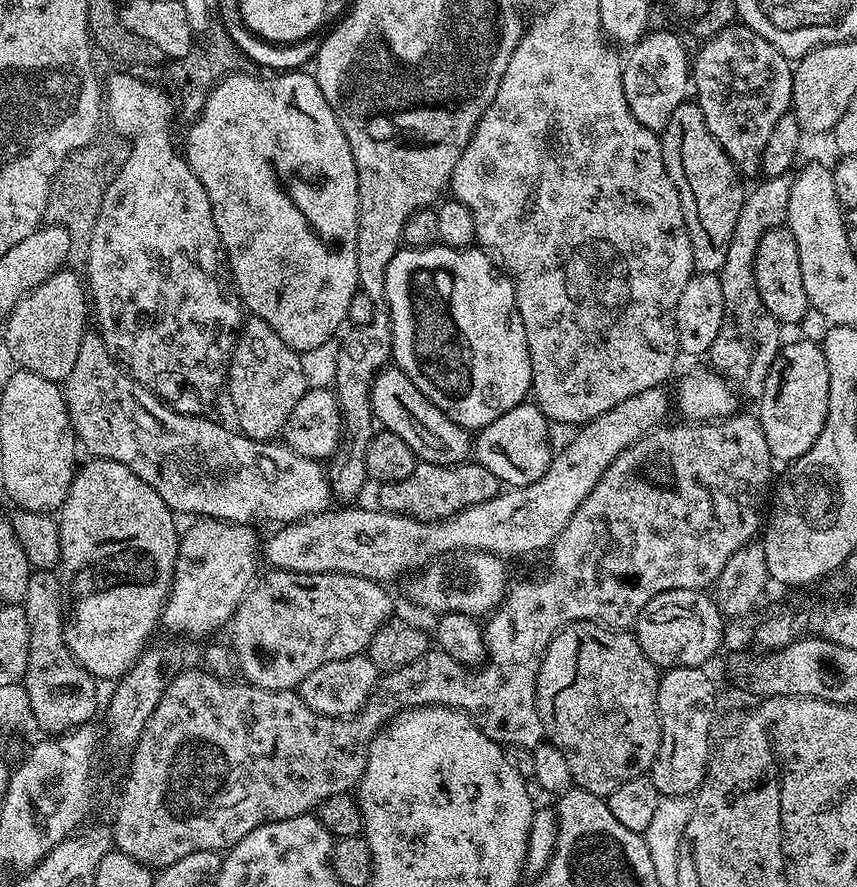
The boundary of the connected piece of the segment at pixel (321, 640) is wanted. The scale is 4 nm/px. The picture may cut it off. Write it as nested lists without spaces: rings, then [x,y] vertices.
[[[272,570],[269,573],[264,581],[261,579],[248,589],[244,601],[230,621],[230,652],[234,657],[235,667],[237,664],[244,675],[241,677],[256,688],[275,692],[299,689],[302,678],[306,678],[306,674],[311,674],[313,670],[318,670],[318,666],[326,666],[326,662],[334,662],[338,658],[361,655],[374,638],[375,632],[393,615],[392,600],[383,583],[341,572]]]

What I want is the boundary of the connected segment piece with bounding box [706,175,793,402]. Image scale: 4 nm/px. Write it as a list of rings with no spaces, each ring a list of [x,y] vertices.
[[[769,176],[761,181],[753,192],[751,189],[745,195],[742,210],[738,210],[738,222],[734,222],[730,250],[718,273],[722,282],[722,330],[718,330],[714,346],[710,346],[706,353],[707,359],[712,359],[711,367],[725,376],[743,399],[745,396],[752,402],[759,401],[766,386],[766,374],[770,374],[770,366],[782,347],[782,325],[774,318],[774,314],[770,314],[770,310],[766,310],[758,294],[756,251],[758,242],[762,242],[767,232],[781,227],[787,221],[793,177]]]

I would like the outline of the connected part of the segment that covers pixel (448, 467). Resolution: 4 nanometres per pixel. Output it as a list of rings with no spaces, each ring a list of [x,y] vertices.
[[[475,462],[463,464],[425,464],[417,463],[410,478],[402,482],[390,482],[379,485],[379,507],[385,512],[399,516],[409,516],[415,520],[445,520],[456,516],[462,510],[478,506],[480,502],[490,502],[502,490],[501,482],[486,470],[486,466]]]

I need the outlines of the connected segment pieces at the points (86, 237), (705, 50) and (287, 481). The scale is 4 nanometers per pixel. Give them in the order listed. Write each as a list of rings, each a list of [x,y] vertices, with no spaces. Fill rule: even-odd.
[[[123,138],[116,140],[97,139],[86,148],[70,154],[66,162],[58,170],[52,180],[52,189],[48,199],[47,215],[55,223],[61,224],[70,234],[70,264],[73,269],[80,270],[88,263],[90,254],[90,238],[94,234],[94,226],[98,222],[98,214],[102,210],[102,198],[106,198],[106,190],[118,178],[122,166],[126,166],[129,143]]]
[[[734,22],[729,28],[709,36],[699,47],[700,53],[697,56],[695,53],[690,64],[695,103],[700,105],[702,118],[706,118],[710,134],[714,134],[718,146],[722,146],[722,150],[731,158],[741,177],[757,175],[760,172],[762,150],[766,150],[766,138],[770,138],[778,118],[782,118],[782,114],[789,112],[792,106],[793,65],[789,57],[783,56],[773,44],[762,38],[762,34],[758,34],[743,22]]]
[[[85,331],[78,350],[78,362],[74,362],[74,370],[70,370],[62,387],[79,447],[83,451],[85,448],[89,452],[87,455],[97,460],[122,462],[122,466],[138,474],[146,486],[153,488],[173,513],[185,512],[192,516],[188,518],[227,520],[229,524],[252,526],[257,523],[255,520],[280,520],[276,522],[285,525],[329,511],[331,504],[328,503],[333,503],[332,486],[321,461],[302,458],[302,454],[283,442],[251,440],[243,432],[231,432],[204,416],[178,414],[149,388],[142,387],[128,375],[116,357],[110,354],[99,331]]]

